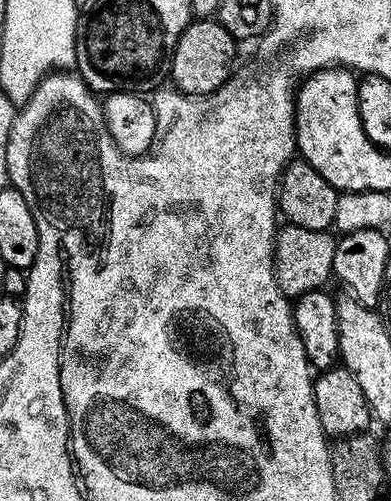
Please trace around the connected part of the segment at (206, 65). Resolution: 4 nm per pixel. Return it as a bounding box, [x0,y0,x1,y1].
[169,19,235,97]

